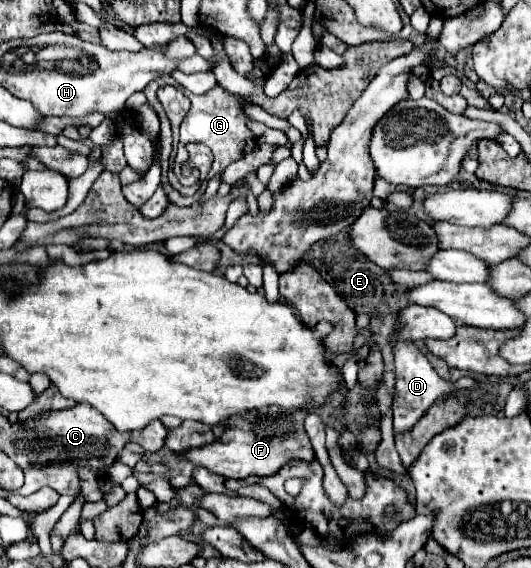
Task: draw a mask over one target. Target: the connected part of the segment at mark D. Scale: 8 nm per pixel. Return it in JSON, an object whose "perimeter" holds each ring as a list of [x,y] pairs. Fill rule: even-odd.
{"perimeter":[[[392,334],[394,344],[394,360],[396,360],[396,392],[394,392],[394,432],[406,432],[410,430],[434,404],[434,400],[442,394],[448,394],[454,390],[454,384],[442,380],[426,356],[414,346],[414,342],[402,342],[396,334]]]}

